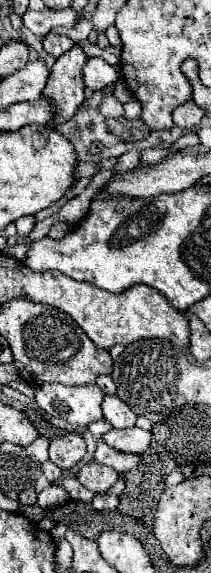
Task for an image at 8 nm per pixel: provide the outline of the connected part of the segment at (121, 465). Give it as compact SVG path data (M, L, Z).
M101 442L97 446L97 450L95 450L95 460L103 462L105 466L109 466L109 468L113 468L117 472L127 472L127 470L131 470L131 468L135 468L139 464L139 456L117 452L117 450L109 448L107 444L101 444Z

